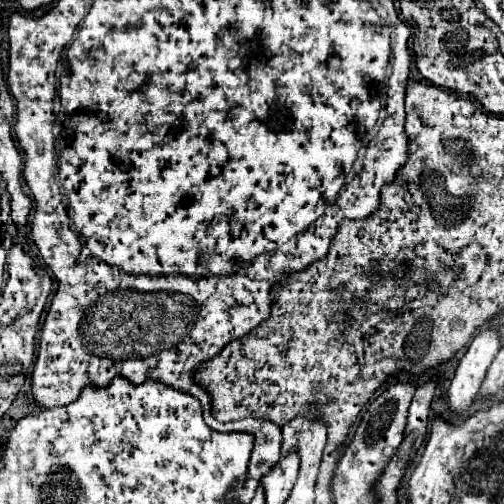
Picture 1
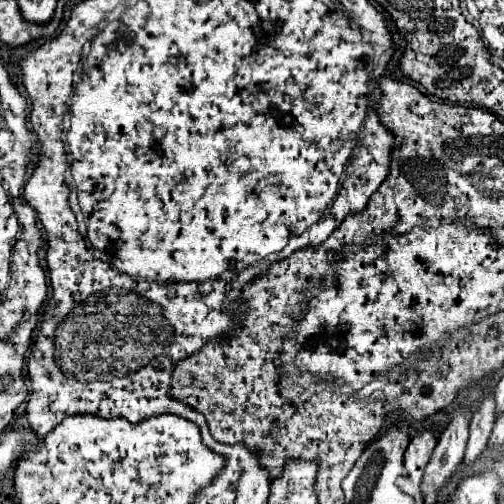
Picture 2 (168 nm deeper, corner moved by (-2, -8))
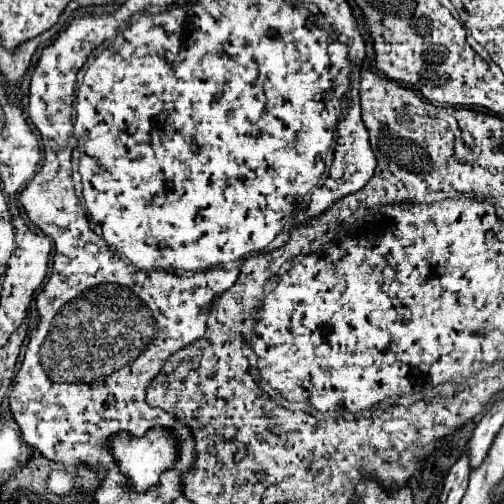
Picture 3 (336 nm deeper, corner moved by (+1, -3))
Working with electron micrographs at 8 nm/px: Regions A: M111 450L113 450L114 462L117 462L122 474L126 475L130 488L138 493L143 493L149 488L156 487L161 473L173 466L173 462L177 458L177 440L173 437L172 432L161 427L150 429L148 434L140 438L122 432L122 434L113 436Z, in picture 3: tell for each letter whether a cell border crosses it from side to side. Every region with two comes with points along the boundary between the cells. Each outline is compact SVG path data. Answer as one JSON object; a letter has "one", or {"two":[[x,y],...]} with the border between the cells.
{"A":"one"}

